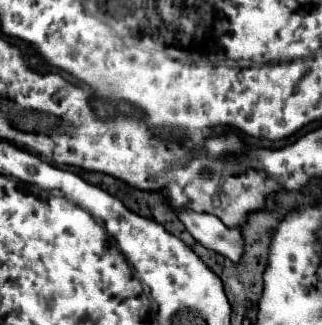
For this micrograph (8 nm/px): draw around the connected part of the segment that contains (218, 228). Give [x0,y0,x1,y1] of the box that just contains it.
[177,209,243,263]

